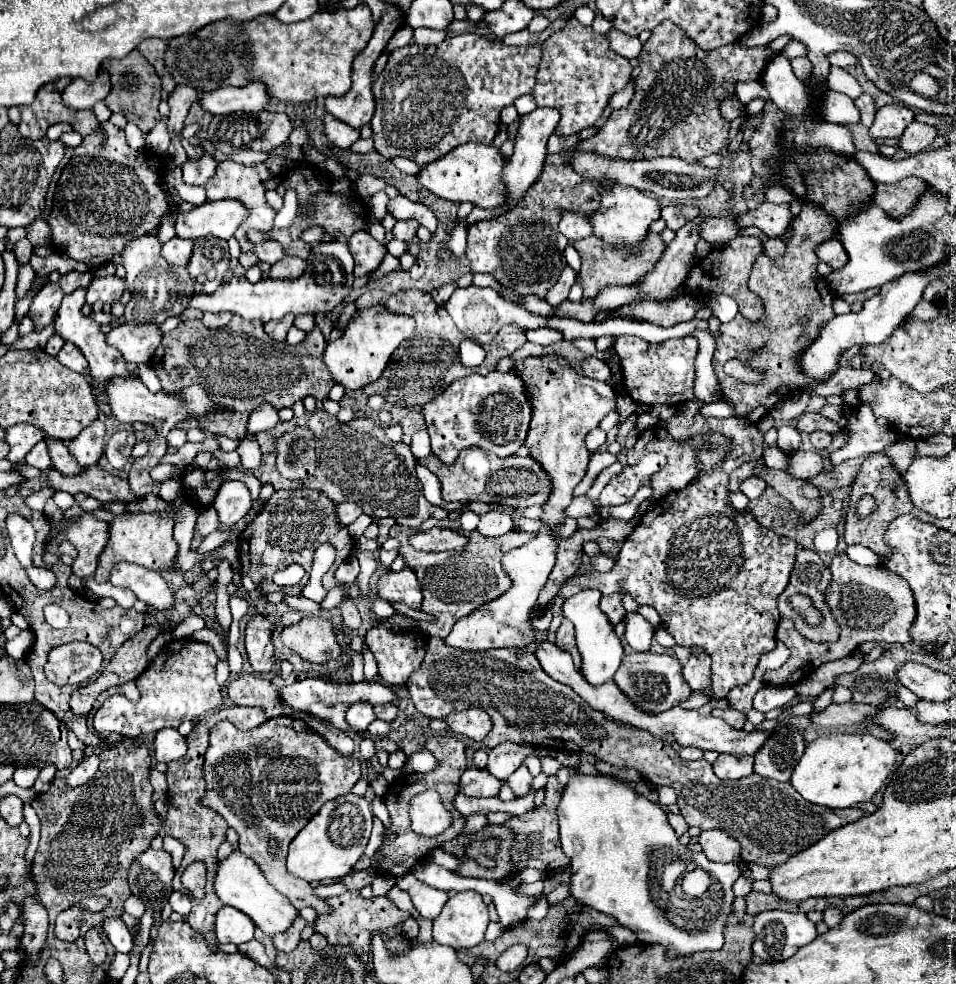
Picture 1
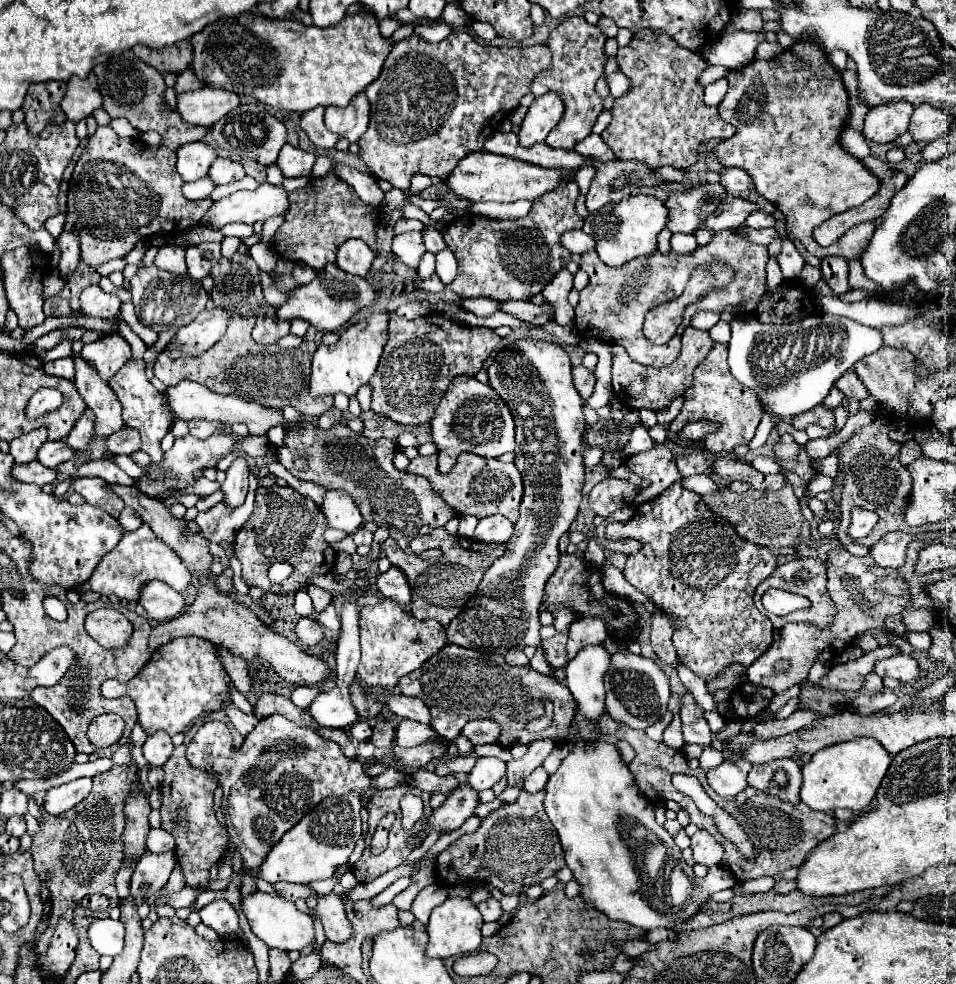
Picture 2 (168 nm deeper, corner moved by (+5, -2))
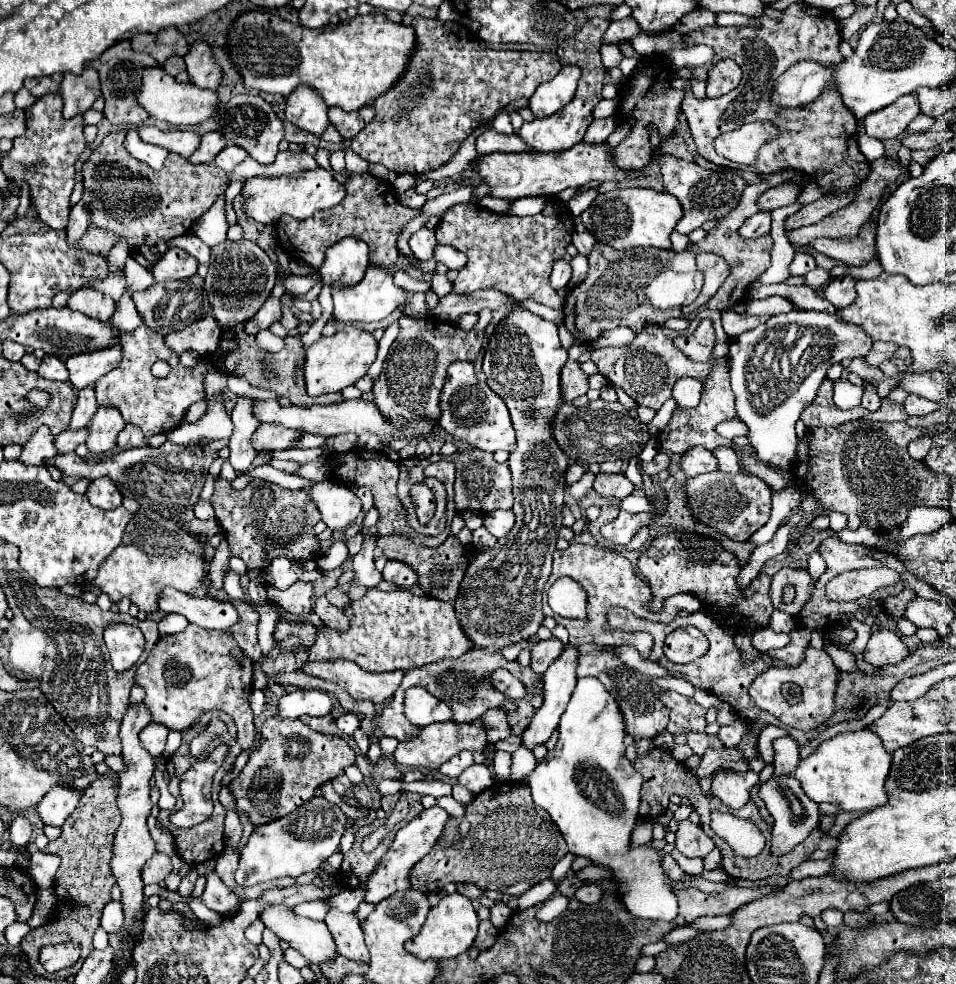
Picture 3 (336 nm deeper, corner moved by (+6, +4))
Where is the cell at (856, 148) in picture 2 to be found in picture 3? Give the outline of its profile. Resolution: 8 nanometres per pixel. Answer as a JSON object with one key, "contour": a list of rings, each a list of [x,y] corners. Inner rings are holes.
{"contour":[[[860,134],[858,136],[858,148],[864,156],[868,156],[868,160],[876,160],[876,158],[882,158],[884,156],[884,144],[876,138],[870,138],[866,134]]]}

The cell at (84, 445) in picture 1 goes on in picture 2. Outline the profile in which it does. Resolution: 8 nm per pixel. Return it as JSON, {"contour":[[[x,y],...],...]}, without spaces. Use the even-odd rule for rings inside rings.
{"contour":[[[85,408],[85,412],[81,414],[81,418],[75,422],[73,430],[69,432],[69,436],[65,438],[65,442],[77,450],[77,452],[83,452],[85,446],[91,442],[93,438],[93,424],[95,424],[95,414],[93,410]]]}

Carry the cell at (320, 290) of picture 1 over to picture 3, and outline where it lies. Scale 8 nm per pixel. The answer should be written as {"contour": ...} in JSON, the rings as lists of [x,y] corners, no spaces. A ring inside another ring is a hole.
{"contour":[[[370,266],[364,274],[364,278],[360,280],[360,284],[354,284],[352,288],[340,288],[340,290],[332,290],[332,300],[334,300],[334,320],[336,322],[380,322],[384,320],[388,314],[392,314],[398,304],[404,304],[404,314],[410,318],[426,318],[428,310],[426,310],[426,302],[424,302],[426,294],[424,292],[404,292],[402,288],[398,288],[392,280],[392,274],[380,266]]]}

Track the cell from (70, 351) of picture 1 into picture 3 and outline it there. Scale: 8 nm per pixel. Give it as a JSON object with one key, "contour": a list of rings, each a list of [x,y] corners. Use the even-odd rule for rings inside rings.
{"contour":[[[44,356],[42,364],[38,368],[38,374],[42,378],[48,378],[48,380],[60,380],[60,382],[66,382],[68,380],[66,364],[60,362],[56,356]]]}

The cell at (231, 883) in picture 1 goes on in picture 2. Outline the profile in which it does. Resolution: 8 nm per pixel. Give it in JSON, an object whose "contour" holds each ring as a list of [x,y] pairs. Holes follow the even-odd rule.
{"contour":[[[255,892],[247,898],[241,898],[243,902],[243,912],[251,924],[251,930],[257,938],[261,938],[269,948],[277,948],[283,952],[289,950],[303,950],[305,946],[309,946],[315,940],[315,928],[313,928],[313,918],[301,910],[297,910],[297,906],[281,896],[269,896],[263,892]]]}

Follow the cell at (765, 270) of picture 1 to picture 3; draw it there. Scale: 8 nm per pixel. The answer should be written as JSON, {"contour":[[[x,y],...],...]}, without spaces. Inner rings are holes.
{"contour":[[[716,360],[712,362],[712,372],[706,376],[706,380],[702,382],[702,398],[700,404],[696,408],[676,408],[670,422],[666,424],[664,432],[660,434],[660,446],[666,452],[676,452],[676,454],[684,454],[694,446],[704,446],[708,450],[714,450],[718,446],[727,446],[728,439],[720,436],[716,432],[716,426],[724,420],[734,420],[736,416],[736,408],[734,408],[734,392],[730,388],[730,376],[728,376],[728,362],[726,360]]]}

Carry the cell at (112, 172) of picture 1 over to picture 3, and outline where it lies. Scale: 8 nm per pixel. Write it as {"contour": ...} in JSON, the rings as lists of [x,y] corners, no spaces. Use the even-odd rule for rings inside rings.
{"contour":[[[126,130],[110,132],[82,166],[82,200],[92,208],[92,226],[110,230],[114,244],[126,240],[132,250],[138,250],[142,244],[154,246],[158,240],[182,236],[228,186],[228,174],[216,164],[194,166],[176,154],[168,154],[164,170],[158,174],[136,160],[124,148],[124,140]]]}

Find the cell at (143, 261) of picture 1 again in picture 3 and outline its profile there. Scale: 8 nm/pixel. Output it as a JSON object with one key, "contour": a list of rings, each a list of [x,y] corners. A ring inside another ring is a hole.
{"contour":[[[192,276],[190,280],[172,280],[170,292],[160,284],[152,284],[150,288],[146,288],[142,292],[134,292],[132,300],[134,300],[136,310],[142,316],[144,324],[148,328],[154,328],[162,336],[166,336],[168,332],[174,332],[174,330],[182,330],[188,324],[212,314],[212,308],[208,304],[208,298],[204,292],[204,280],[200,276]]]}

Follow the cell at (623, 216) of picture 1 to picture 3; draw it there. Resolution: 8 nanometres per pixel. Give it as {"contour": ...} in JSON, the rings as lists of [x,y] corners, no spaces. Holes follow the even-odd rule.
{"contour":[[[626,188],[600,194],[590,208],[580,214],[586,230],[596,236],[596,240],[616,248],[636,248],[636,246],[654,246],[670,248],[670,232],[676,222],[682,218],[680,202],[666,192],[656,192],[652,188]]]}

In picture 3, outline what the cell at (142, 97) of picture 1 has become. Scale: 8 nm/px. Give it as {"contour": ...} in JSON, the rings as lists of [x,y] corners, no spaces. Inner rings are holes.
{"contour":[[[122,40],[118,44],[114,44],[110,50],[106,50],[100,58],[92,60],[88,66],[96,68],[100,74],[100,84],[102,84],[102,98],[106,100],[106,108],[104,108],[104,116],[116,126],[136,126],[142,124],[144,120],[148,120],[148,112],[144,112],[144,108],[140,108],[140,104],[136,104],[136,92],[140,90],[140,80],[146,68],[156,68],[158,62],[152,60],[148,54],[142,52],[134,52],[130,46],[130,40]]]}

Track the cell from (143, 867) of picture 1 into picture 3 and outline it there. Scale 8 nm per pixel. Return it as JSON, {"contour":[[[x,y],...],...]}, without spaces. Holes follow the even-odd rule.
{"contour":[[[154,852],[154,856],[144,864],[142,868],[142,882],[144,884],[154,884],[154,882],[162,882],[168,874],[172,872],[172,864],[170,864],[170,856]]]}

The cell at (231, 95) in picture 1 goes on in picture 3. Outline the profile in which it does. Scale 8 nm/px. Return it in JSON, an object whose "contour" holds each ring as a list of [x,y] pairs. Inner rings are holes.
{"contour":[[[158,66],[158,68],[148,68],[144,72],[142,88],[138,92],[138,104],[142,104],[144,110],[158,120],[166,120],[174,126],[194,126],[202,124],[216,112],[216,108],[220,106],[220,96],[218,92],[196,88],[190,82],[176,82],[162,70],[162,66]]]}

